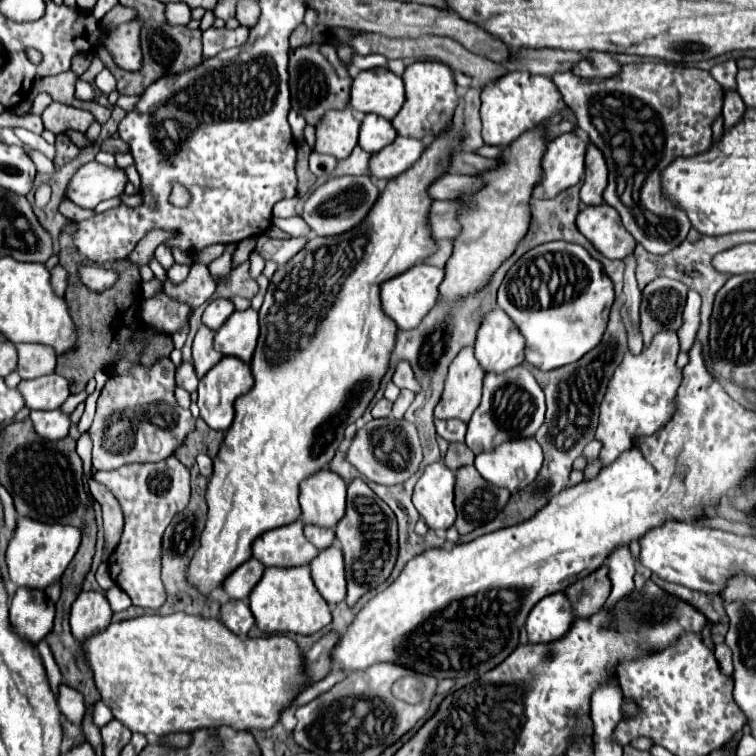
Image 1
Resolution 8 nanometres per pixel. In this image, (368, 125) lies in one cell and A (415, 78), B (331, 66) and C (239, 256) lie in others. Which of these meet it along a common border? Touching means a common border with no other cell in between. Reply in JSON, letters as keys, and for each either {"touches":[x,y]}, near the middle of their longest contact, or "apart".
{"A":{"touches":[394,128]},"B":"apart","C":"apart"}

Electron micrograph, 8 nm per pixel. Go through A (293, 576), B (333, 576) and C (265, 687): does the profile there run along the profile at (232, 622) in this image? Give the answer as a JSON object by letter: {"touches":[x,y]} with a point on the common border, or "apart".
{"A":{"touches":[251,611]},"B":"apart","C":{"touches":[231,630]}}

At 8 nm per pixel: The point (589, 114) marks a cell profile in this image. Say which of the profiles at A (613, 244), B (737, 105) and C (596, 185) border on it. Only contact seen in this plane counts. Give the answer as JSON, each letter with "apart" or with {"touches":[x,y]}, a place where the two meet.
{"A":{"touches":[621,223]},"B":{"touches":[722,102]},"C":{"touches":[606,167]}}

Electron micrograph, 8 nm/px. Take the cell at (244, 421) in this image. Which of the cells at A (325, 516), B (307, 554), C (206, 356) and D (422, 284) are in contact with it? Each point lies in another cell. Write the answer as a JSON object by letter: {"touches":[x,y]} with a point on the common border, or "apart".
{"A":{"touches":[299,489]},"B":{"touches":[271,530]},"C":"apart","D":{"touches":[380,294]}}

